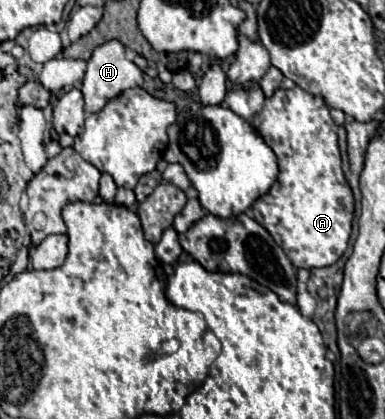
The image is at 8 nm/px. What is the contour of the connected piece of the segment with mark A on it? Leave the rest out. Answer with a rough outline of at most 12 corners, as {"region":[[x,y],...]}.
{"region":[[266,99],[280,167],[254,219],[296,267],[334,265],[354,199],[324,99]]}

